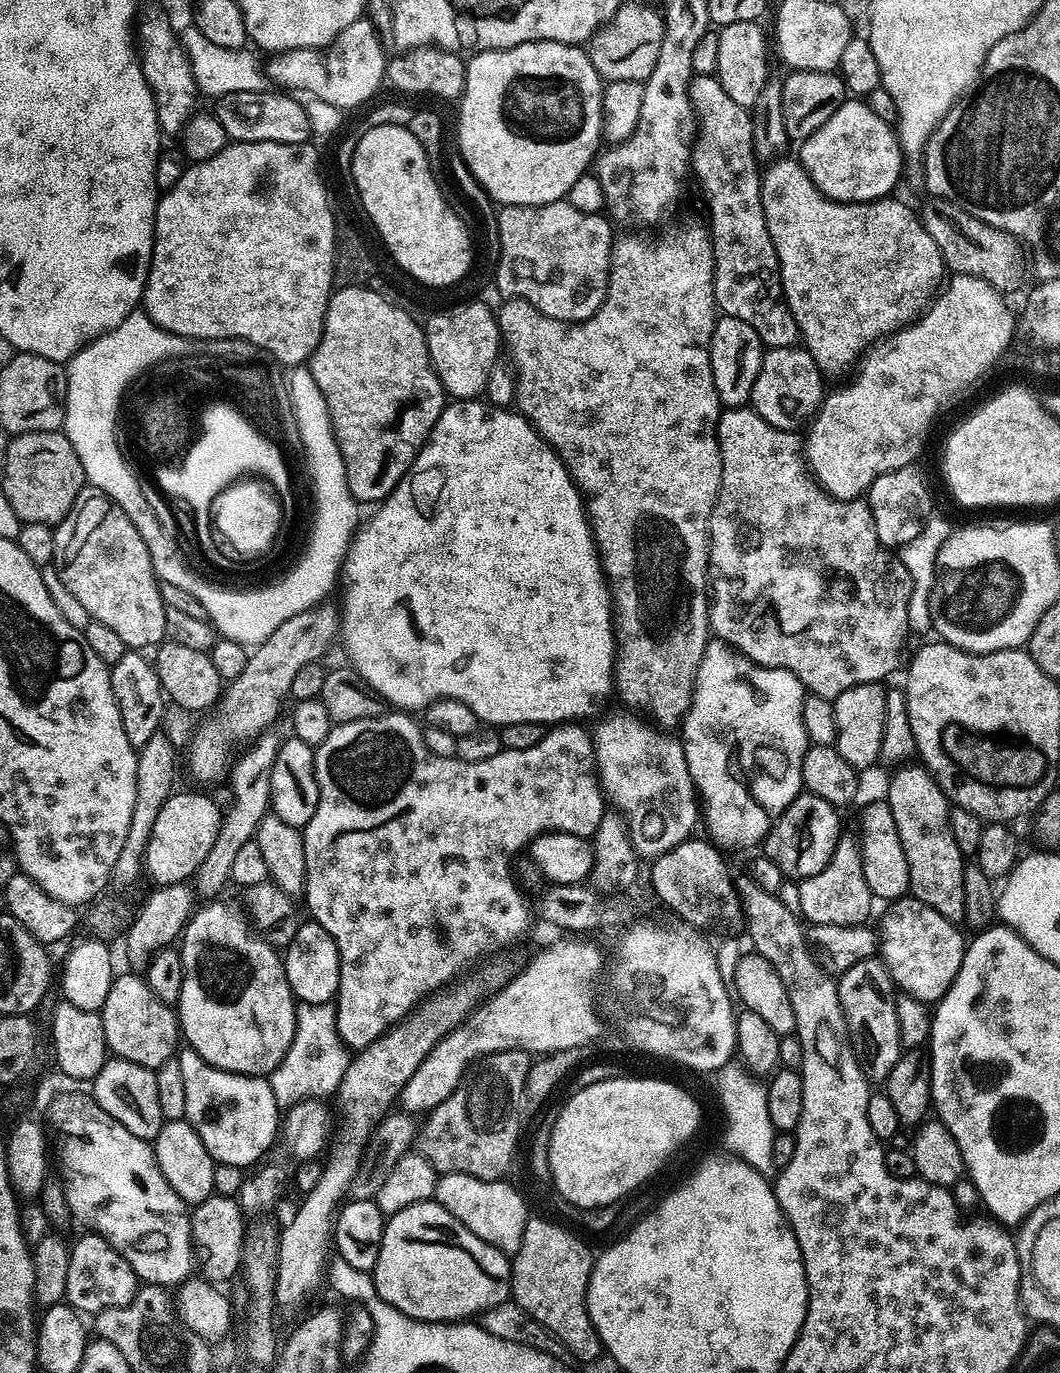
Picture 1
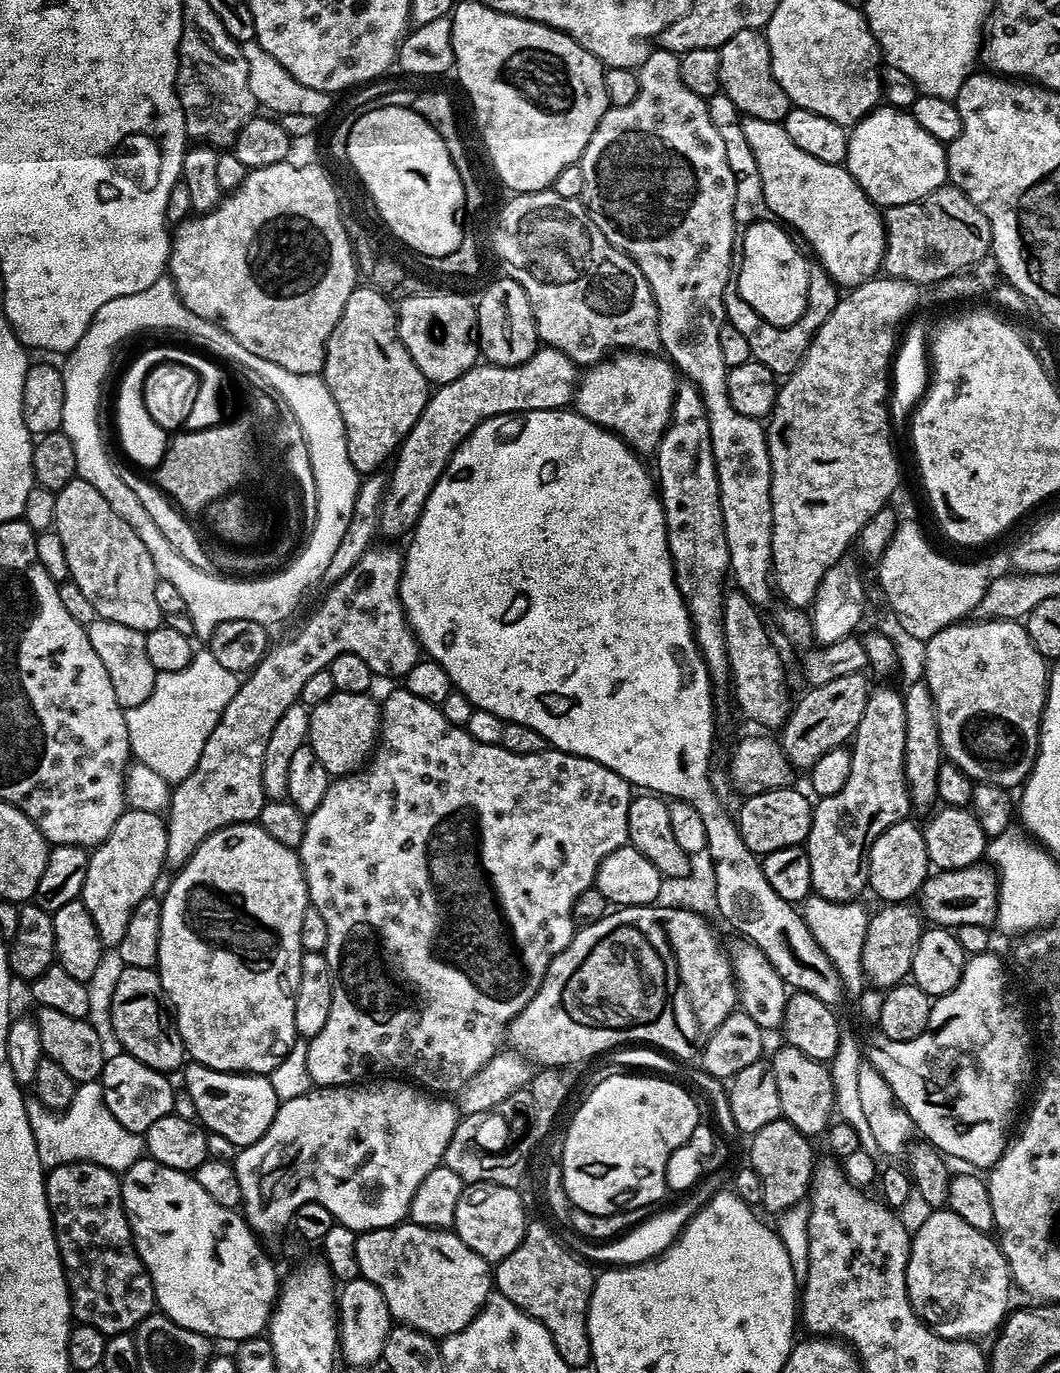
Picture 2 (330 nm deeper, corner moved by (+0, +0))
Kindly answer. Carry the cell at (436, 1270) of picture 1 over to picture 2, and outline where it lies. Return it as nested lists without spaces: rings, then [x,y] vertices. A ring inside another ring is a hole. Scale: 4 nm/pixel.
[[[401,1222],[394,1228],[375,1228],[369,1232],[361,1232],[357,1235],[356,1249],[358,1250],[360,1276],[373,1283],[374,1286],[381,1291],[382,1298],[385,1299],[385,1304],[388,1307],[391,1319],[395,1321],[396,1324],[405,1324],[406,1327],[424,1332],[427,1336],[433,1338],[453,1336],[455,1332],[466,1327],[467,1324],[480,1313],[480,1307],[487,1302],[494,1288],[494,1272],[490,1267],[489,1261],[483,1260],[478,1254],[474,1254],[474,1250],[470,1250],[470,1246],[466,1246],[466,1242],[462,1242],[462,1238],[458,1238],[455,1231],[446,1228],[427,1228],[426,1226],[418,1226],[411,1222]]]

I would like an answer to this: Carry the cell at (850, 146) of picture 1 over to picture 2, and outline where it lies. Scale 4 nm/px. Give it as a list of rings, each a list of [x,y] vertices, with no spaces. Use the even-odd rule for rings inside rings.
[[[878,106],[870,115],[863,116],[857,124],[851,125],[846,167],[873,204],[885,209],[903,204],[919,204],[934,190],[949,183],[948,153],[945,145],[926,134],[926,130],[922,130],[922,126],[918,126],[918,122],[912,117],[911,111],[891,106]]]

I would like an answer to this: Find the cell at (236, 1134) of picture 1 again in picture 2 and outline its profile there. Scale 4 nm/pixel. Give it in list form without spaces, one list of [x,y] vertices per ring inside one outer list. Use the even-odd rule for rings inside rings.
[[[188,1062],[183,1065],[184,1072],[183,1091],[194,1098],[194,1110],[196,1120],[208,1132],[222,1134],[222,1138],[227,1138],[229,1142],[234,1142],[237,1149],[250,1146],[270,1130],[270,1122],[274,1122],[274,1114],[280,1109],[281,1100],[275,1096],[274,1088],[269,1077],[264,1074],[245,1074],[243,1072],[219,1072],[213,1068],[207,1068],[195,1062]]]

